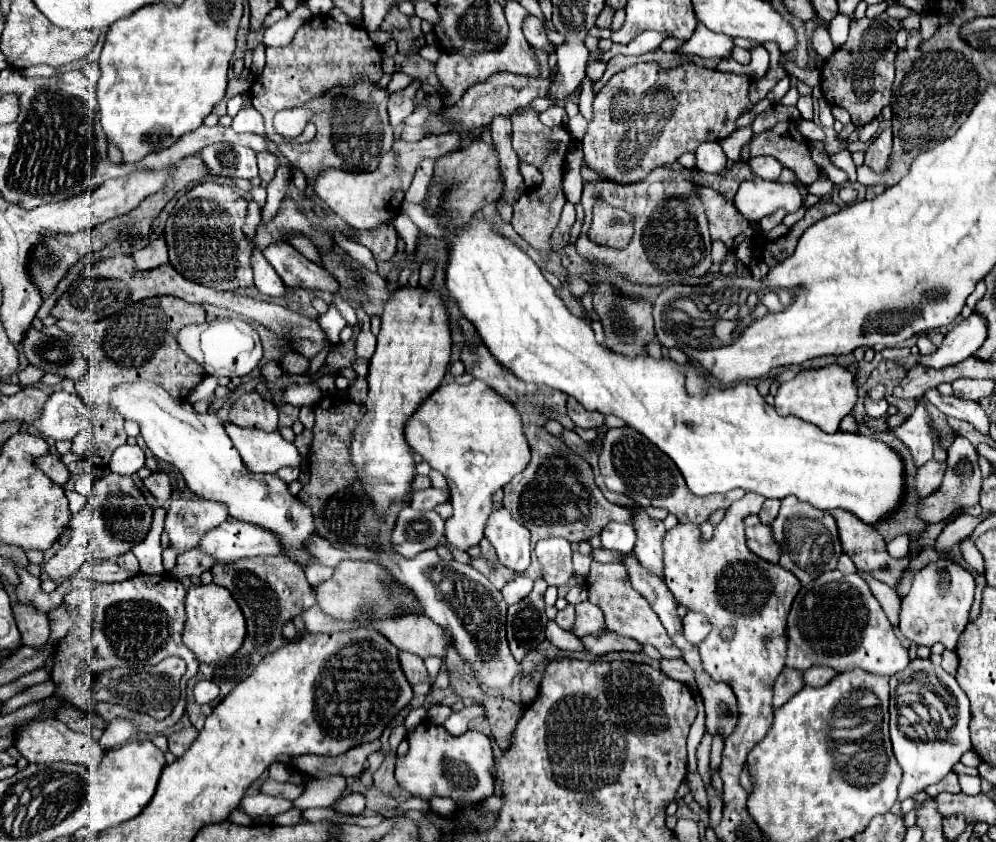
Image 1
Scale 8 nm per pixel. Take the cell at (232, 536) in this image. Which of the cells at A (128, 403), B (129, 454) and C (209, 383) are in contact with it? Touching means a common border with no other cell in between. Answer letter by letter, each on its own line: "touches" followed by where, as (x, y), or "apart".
A: touches (263, 527)
B: apart
C: apart

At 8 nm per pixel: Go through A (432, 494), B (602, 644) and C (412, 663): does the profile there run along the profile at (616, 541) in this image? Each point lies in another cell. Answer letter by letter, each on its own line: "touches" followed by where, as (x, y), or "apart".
A: apart
B: apart
C: apart

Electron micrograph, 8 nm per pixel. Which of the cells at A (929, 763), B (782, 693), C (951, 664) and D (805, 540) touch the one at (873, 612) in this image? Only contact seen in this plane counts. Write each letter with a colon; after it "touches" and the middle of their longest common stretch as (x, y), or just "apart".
A: touches (901, 671)
B: touches (795, 667)
C: apart
D: touches (817, 576)

